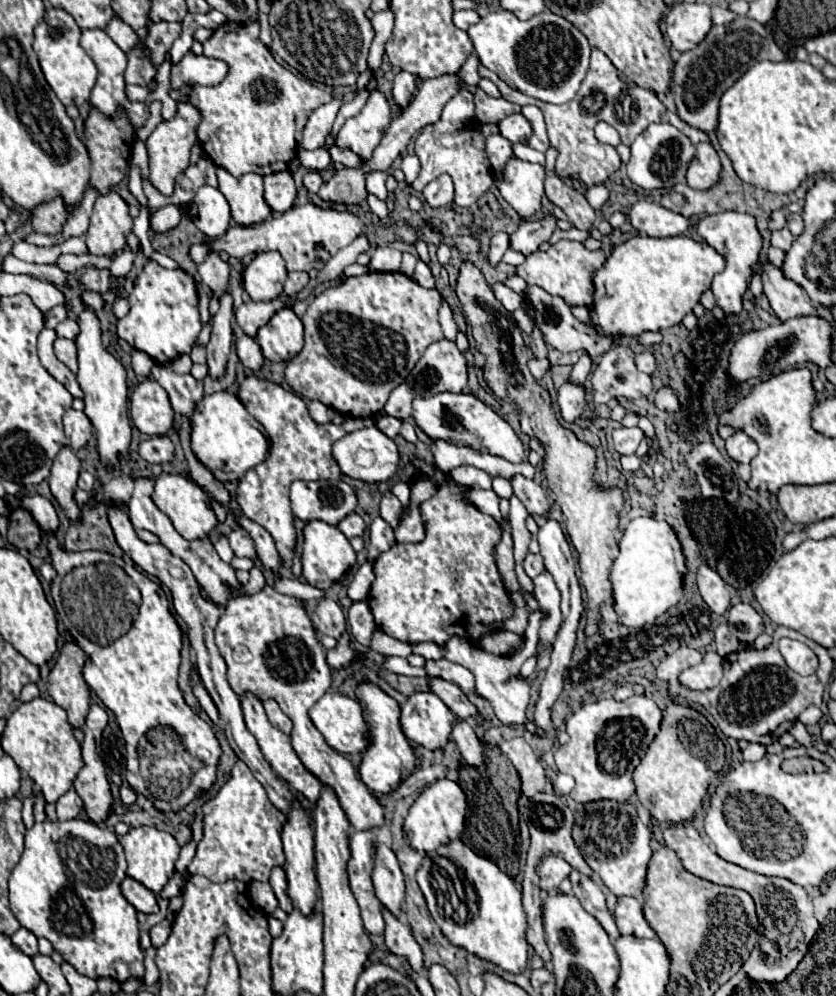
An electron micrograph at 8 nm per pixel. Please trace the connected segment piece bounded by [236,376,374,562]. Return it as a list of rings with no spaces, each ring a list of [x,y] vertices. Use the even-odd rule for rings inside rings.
[[[250,376],[240,386],[240,402],[244,408],[264,426],[264,432],[270,442],[268,458],[246,472],[246,476],[240,480],[236,490],[236,500],[242,508],[242,514],[250,520],[264,526],[278,548],[278,554],[284,562],[292,562],[294,550],[296,550],[296,528],[294,528],[294,514],[290,510],[288,490],[290,484],[296,480],[318,481],[338,480],[342,476],[338,462],[332,456],[332,444],[346,434],[360,430],[362,426],[374,426],[372,418],[346,418],[342,426],[336,424],[318,424],[310,418],[306,402],[292,394],[290,390],[284,390],[276,386],[270,380]]]

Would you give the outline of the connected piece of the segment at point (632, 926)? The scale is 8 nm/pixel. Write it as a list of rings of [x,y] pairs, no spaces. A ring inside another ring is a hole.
[[[618,898],[616,906],[616,926],[622,934],[634,934],[640,938],[656,938],[656,932],[646,924],[644,912],[642,912],[642,900],[638,898]]]

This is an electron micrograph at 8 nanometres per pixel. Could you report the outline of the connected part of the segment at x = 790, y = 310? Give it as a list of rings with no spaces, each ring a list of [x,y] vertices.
[[[770,262],[756,264],[754,270],[762,274],[764,282],[764,294],[770,300],[770,306],[774,314],[784,322],[796,316],[812,316],[814,306],[810,304],[810,298],[806,292],[794,284],[792,280],[786,280],[780,268],[774,268]]]

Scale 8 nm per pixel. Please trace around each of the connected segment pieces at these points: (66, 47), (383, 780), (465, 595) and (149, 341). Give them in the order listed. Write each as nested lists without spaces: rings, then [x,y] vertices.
[[[50,4],[44,12],[44,20],[34,28],[34,52],[38,54],[42,72],[50,88],[66,106],[70,104],[82,106],[88,100],[90,90],[94,88],[94,82],[96,82],[96,74],[98,74],[94,60],[80,46],[80,34],[82,30],[74,22],[74,18],[66,10],[50,8]]]
[[[362,684],[356,696],[364,708],[364,716],[370,726],[370,746],[362,754],[360,778],[372,792],[390,794],[394,792],[394,788],[398,788],[398,784],[402,784],[402,780],[406,780],[406,776],[410,776],[418,768],[422,756],[416,754],[412,742],[404,736],[400,728],[400,706],[394,698],[384,694],[374,684]]]
[[[452,478],[438,486],[436,496],[422,502],[422,520],[426,526],[426,538],[420,544],[394,544],[374,562],[376,580],[372,582],[368,604],[372,608],[374,620],[382,632],[396,640],[410,644],[436,642],[444,644],[450,636],[462,636],[476,642],[482,634],[492,630],[502,630],[502,620],[512,616],[510,596],[502,586],[494,548],[500,542],[500,524],[468,504],[462,494],[466,486],[458,486]]]
[[[148,260],[134,280],[134,288],[128,294],[130,312],[118,322],[118,336],[126,340],[134,350],[144,350],[158,364],[172,362],[182,354],[190,354],[202,322],[198,316],[196,282],[182,270],[166,270]]]

